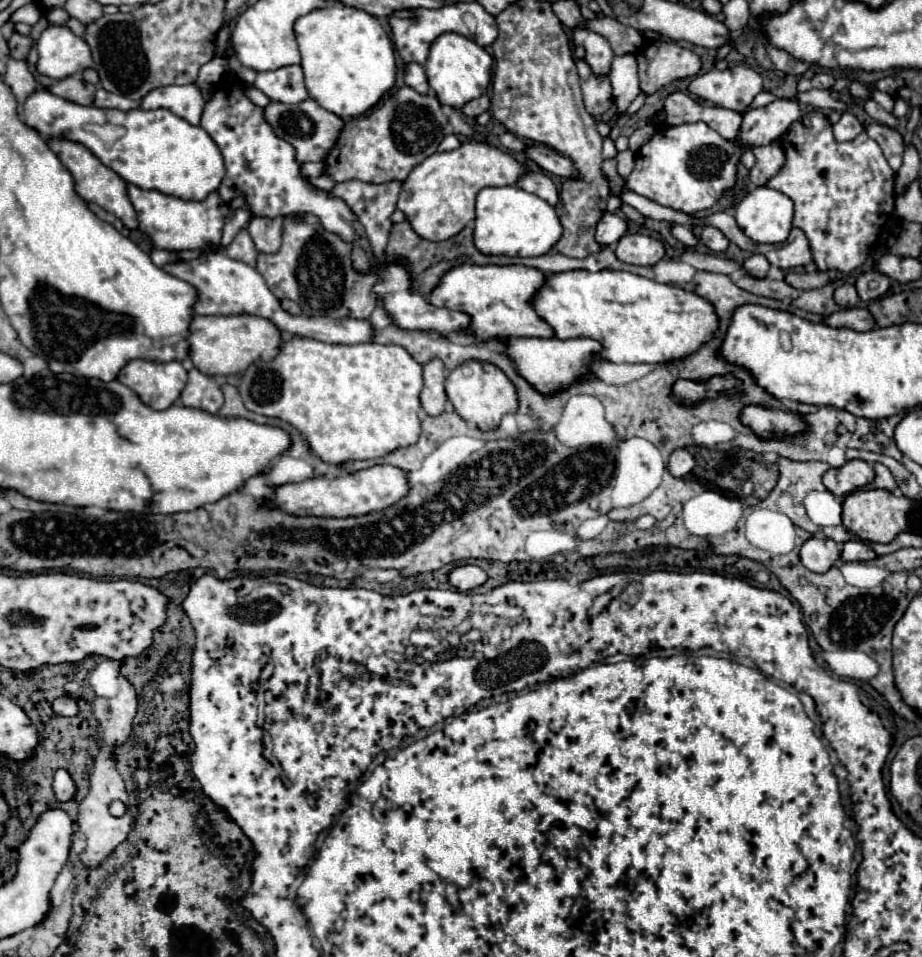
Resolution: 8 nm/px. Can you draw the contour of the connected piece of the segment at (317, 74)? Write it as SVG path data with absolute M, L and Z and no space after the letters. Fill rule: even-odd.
M333 4L301 16L295 22L295 34L309 96L341 118L365 114L395 84L393 44L375 16Z

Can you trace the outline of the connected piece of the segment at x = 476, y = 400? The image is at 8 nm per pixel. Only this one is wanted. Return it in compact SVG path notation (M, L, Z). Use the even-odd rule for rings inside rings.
M475 360L465 362L455 370L451 370L451 374L445 380L445 392L455 412L467 422L475 424L479 430L495 430L505 414L513 414L519 408L517 392L511 380L497 366Z

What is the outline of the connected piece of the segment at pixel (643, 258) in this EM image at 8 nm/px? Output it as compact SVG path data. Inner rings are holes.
M625 234L615 248L615 256L621 262L635 266L655 266L665 256L663 242L653 236L643 234Z

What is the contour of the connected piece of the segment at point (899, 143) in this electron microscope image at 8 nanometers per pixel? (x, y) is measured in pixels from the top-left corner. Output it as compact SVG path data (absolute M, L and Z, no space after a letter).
M877 122L865 126L865 132L881 146L889 166L893 170L897 170L901 166L901 162L903 162L903 138L901 138L901 134L897 130L881 126Z

